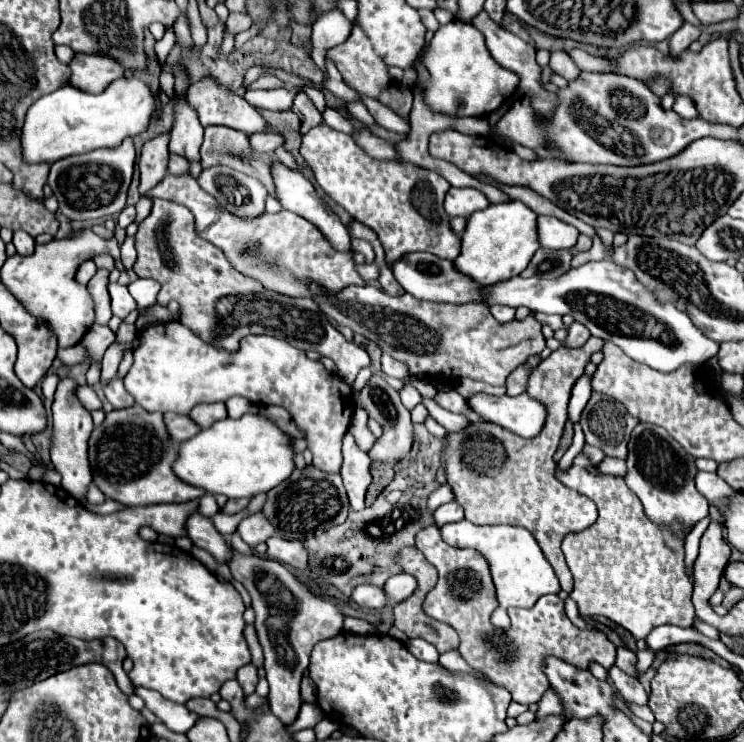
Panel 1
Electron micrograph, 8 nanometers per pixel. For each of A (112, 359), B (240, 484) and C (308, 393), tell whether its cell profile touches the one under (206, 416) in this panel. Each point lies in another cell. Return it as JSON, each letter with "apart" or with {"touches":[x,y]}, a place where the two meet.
{"A":"apart","B":{"touches":[214,423]},"C":{"touches":[206,402]}}

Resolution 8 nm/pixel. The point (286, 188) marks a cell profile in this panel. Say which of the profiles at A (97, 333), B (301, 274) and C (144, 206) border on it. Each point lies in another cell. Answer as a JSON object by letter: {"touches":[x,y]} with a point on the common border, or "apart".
{"A":"apart","B":{"touches":[317,228]},"C":"apart"}

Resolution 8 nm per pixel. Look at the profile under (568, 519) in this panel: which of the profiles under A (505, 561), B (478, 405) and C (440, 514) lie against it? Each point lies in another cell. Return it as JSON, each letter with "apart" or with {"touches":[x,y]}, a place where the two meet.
{"A":{"touches":[534,539]},"B":{"touches":[515,433]},"C":{"touches":[462,507]}}

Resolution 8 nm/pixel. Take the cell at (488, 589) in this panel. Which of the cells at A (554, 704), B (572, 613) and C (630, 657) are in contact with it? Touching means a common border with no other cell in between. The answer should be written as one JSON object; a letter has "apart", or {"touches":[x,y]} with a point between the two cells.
{"A":{"touches":[542,695]},"B":{"touches":[572,621]},"C":{"touches":[616,656]}}

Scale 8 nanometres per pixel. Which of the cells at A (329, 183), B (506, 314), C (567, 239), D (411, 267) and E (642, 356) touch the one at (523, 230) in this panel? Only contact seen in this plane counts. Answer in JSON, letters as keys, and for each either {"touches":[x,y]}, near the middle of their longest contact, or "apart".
{"A":{"touches":[460,247]},"B":"apart","C":{"touches":[537,231]},"D":{"touches":[469,275]},"E":{"touches":[505,279]}}

